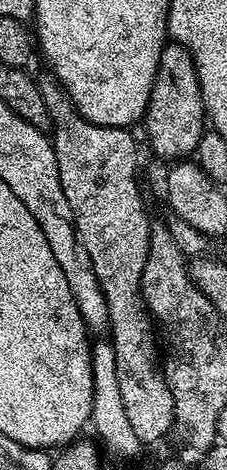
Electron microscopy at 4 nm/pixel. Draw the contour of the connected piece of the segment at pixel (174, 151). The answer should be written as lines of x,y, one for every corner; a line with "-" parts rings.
174,42
163,45
153,90
149,94
147,115
143,117
141,124
142,127
147,127
147,140
151,143
152,150
166,162
179,162
190,157
197,142
201,142
205,131
203,95
195,63
185,46

